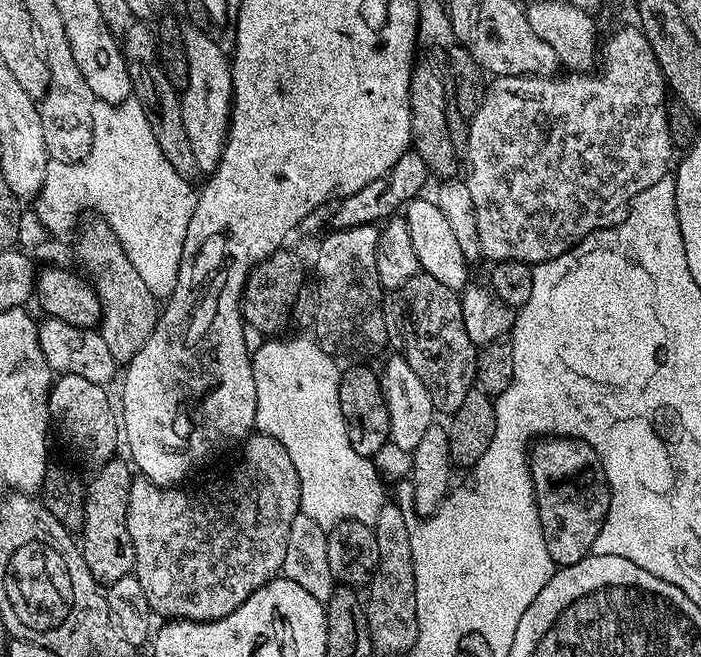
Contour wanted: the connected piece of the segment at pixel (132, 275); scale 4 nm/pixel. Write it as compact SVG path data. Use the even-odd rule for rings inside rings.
M129 260L119 261L118 267L106 274L103 279L103 291L100 294L102 301L102 319L98 325L101 338L110 346L110 350L115 354L117 361L127 362L132 359L142 346L154 334L156 319L160 317L158 307L158 297L142 282L138 270Z

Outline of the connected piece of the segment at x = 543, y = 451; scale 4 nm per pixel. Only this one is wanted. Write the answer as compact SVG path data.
M540 438L531 445L528 469L532 475L534 498L540 508L540 525L544 535L544 548L550 550L550 558L557 566L578 562L581 556L593 551L593 544L602 530L607 516L611 494L604 467L600 464L598 454L586 442L567 438Z

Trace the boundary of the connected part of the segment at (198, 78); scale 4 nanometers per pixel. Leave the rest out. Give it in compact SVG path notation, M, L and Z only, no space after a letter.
M195 26L185 29L182 47L188 61L188 85L180 98L182 126L186 128L186 138L190 138L201 173L211 174L220 165L224 141L228 138L228 121L232 119L232 66L226 52L207 36L207 31Z

